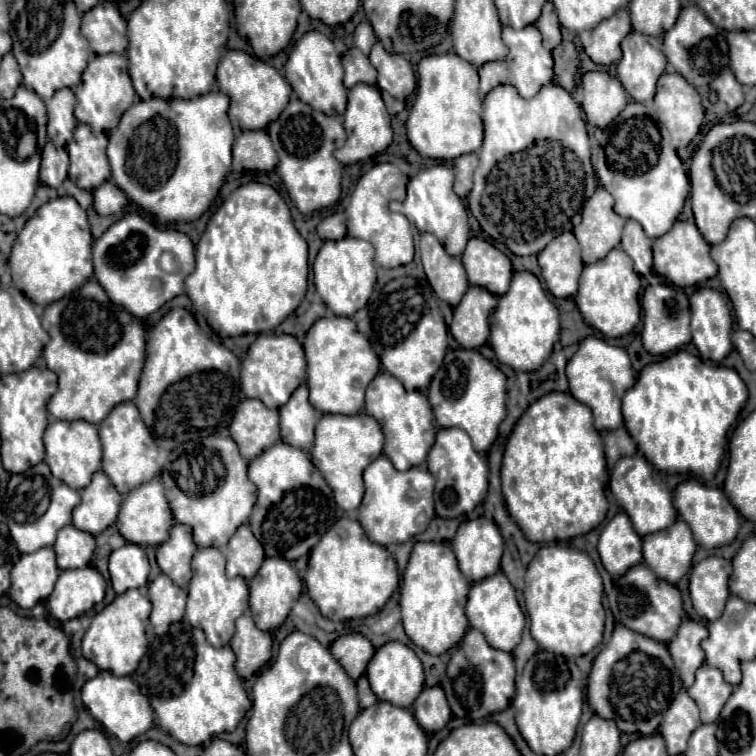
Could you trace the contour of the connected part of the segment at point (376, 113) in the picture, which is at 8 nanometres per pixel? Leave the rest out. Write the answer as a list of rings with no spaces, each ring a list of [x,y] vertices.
[[[357,84],[355,88],[349,90],[349,104],[347,104],[347,112],[345,112],[345,130],[347,130],[347,142],[345,142],[345,146],[341,146],[335,152],[335,158],[341,164],[355,164],[369,156],[375,156],[391,144],[391,140],[393,140],[391,116],[385,110],[379,88],[367,86],[367,84]]]

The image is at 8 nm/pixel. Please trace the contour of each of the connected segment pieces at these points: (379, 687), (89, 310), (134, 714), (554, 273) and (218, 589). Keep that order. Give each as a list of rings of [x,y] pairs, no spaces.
[[[387,642],[375,652],[375,656],[371,658],[371,664],[367,666],[367,678],[369,678],[371,690],[377,694],[379,700],[385,700],[399,708],[411,708],[411,704],[415,702],[415,696],[419,696],[425,682],[421,660],[409,646],[401,642]]]
[[[91,278],[83,288],[45,306],[41,322],[51,338],[43,358],[59,378],[59,388],[47,404],[53,418],[99,424],[111,408],[135,398],[145,364],[145,330],[135,316],[111,304],[97,280]]]
[[[99,672],[95,678],[85,682],[81,694],[83,705],[93,714],[97,722],[101,722],[104,732],[121,742],[130,743],[133,738],[145,734],[153,724],[153,708],[147,696],[143,696],[139,686],[127,676],[115,676],[113,672]]]
[[[565,232],[547,244],[543,252],[539,252],[539,268],[541,276],[547,282],[547,290],[555,298],[569,298],[577,292],[577,280],[583,270],[579,242],[573,232]]]
[[[199,548],[199,552],[195,552],[193,568],[195,568],[195,576],[191,578],[191,584],[189,584],[189,600],[187,600],[185,618],[193,628],[201,628],[207,640],[215,648],[221,648],[229,644],[235,632],[235,620],[249,608],[247,580],[243,580],[241,576],[227,578],[225,556],[217,548]]]

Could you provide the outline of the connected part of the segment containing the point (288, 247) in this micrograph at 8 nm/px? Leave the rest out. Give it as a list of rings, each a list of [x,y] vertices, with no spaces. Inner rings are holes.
[[[251,182],[237,188],[211,216],[197,244],[195,256],[197,266],[185,278],[185,292],[191,298],[193,308],[207,318],[213,332],[221,338],[271,332],[303,302],[307,294],[307,242],[293,226],[289,206],[281,194],[267,184]]]

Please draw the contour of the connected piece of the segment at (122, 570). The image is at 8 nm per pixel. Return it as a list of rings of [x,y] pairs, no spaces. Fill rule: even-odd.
[[[125,544],[123,548],[117,548],[111,552],[109,574],[117,594],[123,594],[131,588],[147,586],[149,570],[151,568],[149,568],[147,554],[137,544]]]

